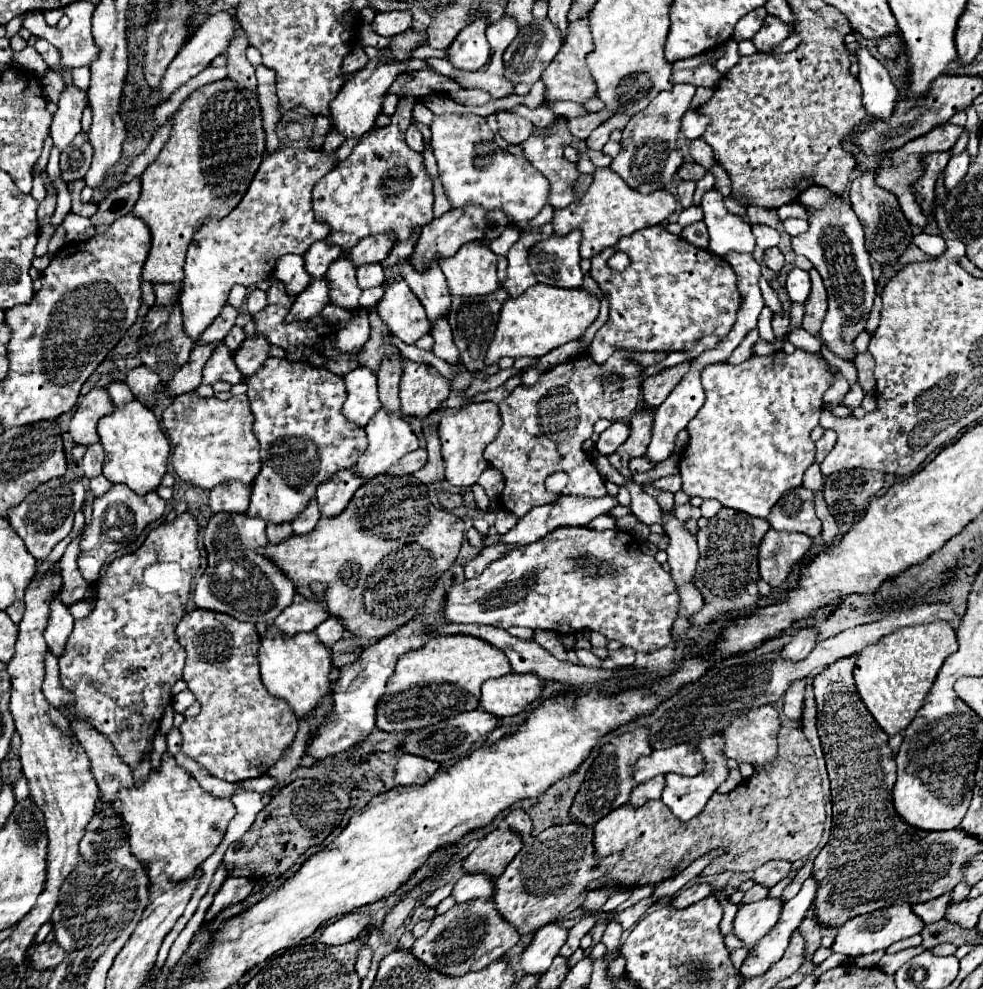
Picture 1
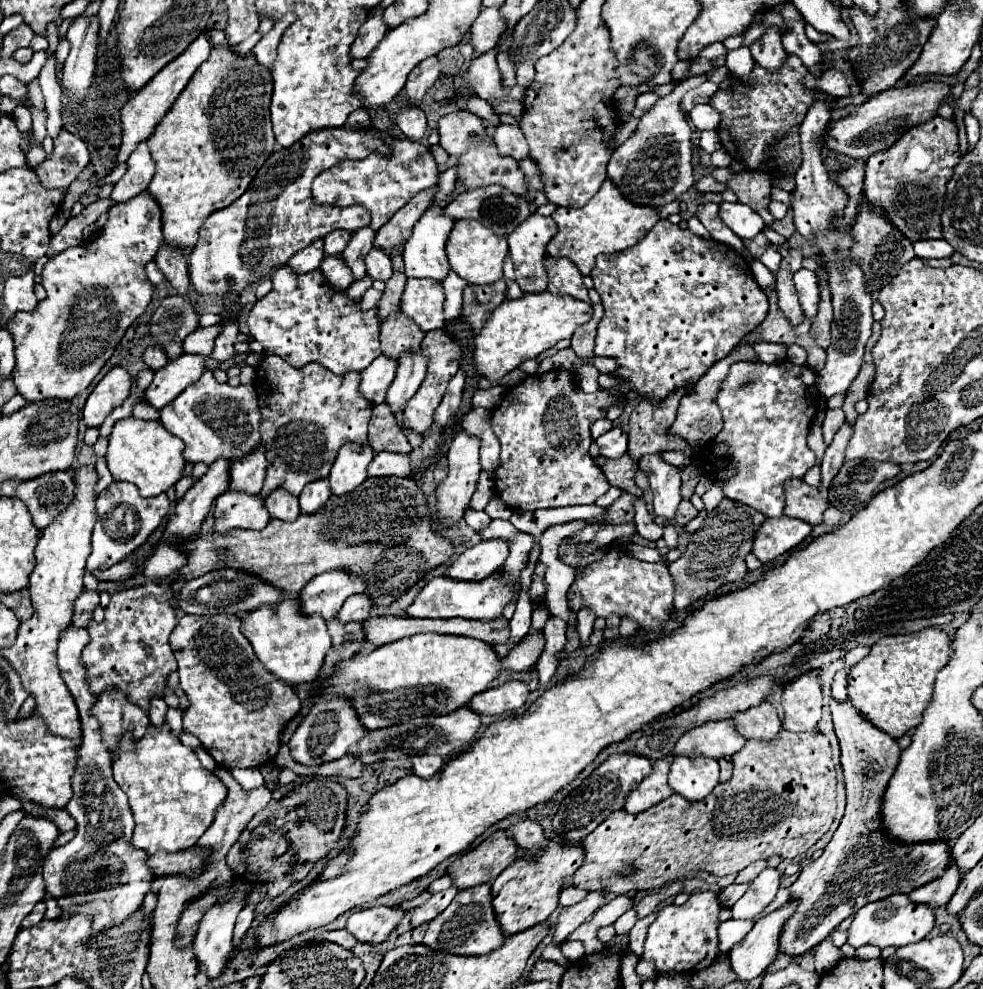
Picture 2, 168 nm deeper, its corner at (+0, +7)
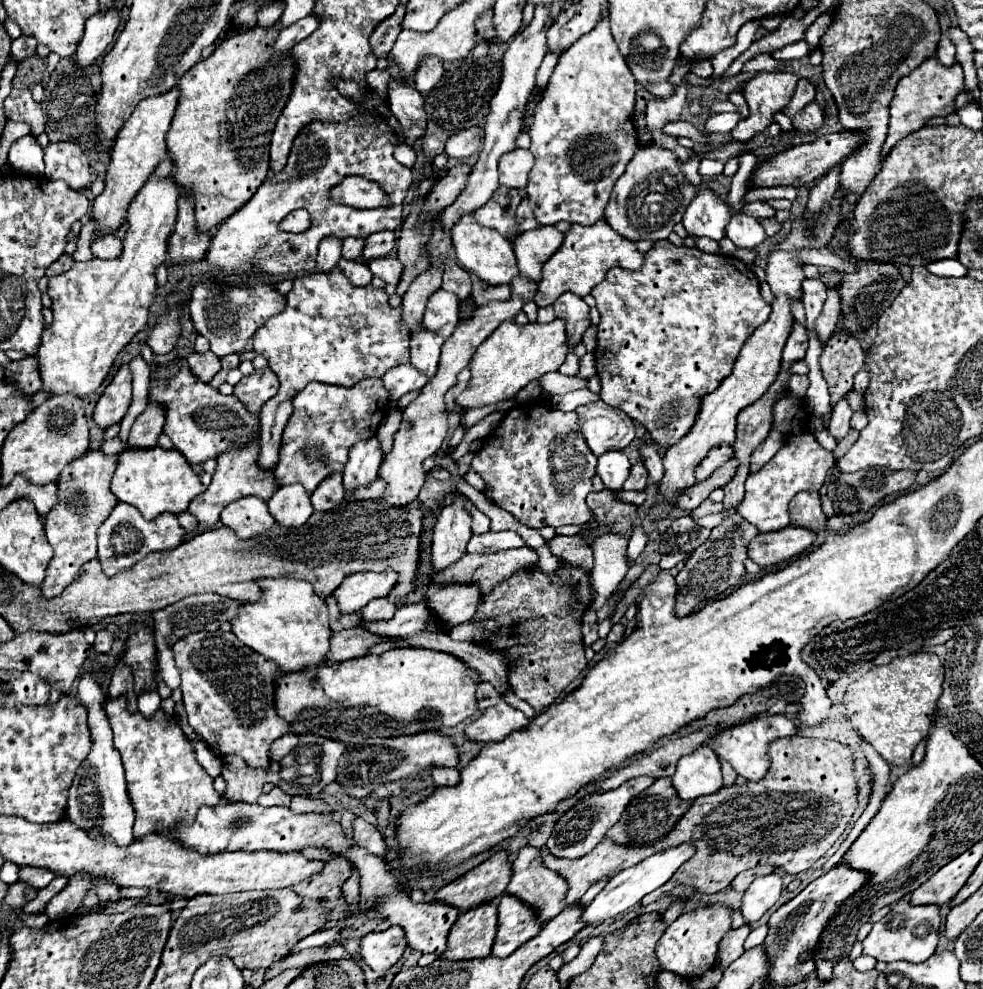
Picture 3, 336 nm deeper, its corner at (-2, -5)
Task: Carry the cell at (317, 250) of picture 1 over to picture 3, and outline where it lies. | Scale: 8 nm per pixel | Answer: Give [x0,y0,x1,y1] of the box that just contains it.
[343,238,365,260]

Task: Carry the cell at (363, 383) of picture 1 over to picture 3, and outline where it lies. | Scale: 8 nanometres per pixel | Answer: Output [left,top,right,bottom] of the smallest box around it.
[383,364,429,404]

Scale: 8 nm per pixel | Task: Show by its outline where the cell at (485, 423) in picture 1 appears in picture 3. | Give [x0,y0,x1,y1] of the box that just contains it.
[431,498,471,572]

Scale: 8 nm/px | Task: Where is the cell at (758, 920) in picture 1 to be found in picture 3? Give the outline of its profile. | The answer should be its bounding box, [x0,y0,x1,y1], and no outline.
[741,872,783,924]

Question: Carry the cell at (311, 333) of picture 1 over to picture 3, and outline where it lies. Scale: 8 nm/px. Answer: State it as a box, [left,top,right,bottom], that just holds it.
[253,268,411,468]

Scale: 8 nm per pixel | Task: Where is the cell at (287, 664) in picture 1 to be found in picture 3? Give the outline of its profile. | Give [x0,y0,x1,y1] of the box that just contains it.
[231,578,331,672]

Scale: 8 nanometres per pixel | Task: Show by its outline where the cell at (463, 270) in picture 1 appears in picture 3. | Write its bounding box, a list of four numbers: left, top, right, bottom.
[451,214,519,284]

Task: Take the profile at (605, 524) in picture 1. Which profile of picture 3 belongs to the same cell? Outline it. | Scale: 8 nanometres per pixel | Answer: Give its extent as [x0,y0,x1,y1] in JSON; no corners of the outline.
[467,532,517,554]

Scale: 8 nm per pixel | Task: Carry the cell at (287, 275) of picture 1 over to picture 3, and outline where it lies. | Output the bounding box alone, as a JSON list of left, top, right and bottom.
[317,236,343,272]

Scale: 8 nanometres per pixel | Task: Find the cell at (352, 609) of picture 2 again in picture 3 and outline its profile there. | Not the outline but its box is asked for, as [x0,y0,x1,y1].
[361,598,397,620]

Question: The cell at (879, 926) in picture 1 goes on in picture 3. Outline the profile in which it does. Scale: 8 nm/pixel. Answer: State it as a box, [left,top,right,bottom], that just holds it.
[863,900,941,962]

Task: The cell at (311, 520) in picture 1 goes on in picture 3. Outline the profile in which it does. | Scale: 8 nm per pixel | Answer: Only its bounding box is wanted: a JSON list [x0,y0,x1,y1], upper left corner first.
[311,472,345,510]

